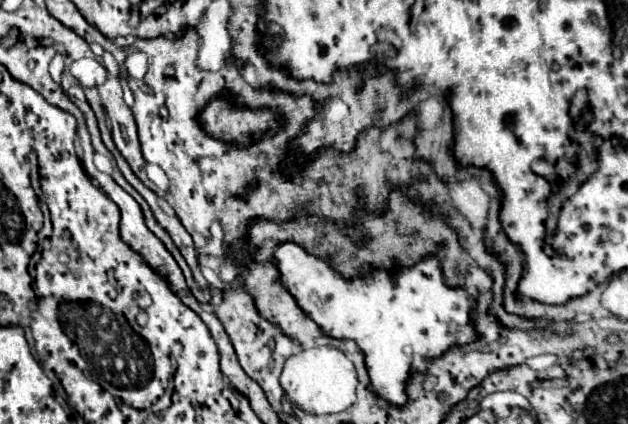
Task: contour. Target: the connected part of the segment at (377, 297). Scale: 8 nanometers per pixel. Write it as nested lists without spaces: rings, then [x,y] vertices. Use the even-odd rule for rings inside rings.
[[[294,241],[276,243],[272,249],[272,255],[276,259],[276,269],[280,273],[282,287],[288,289],[288,293],[294,297],[296,305],[302,307],[306,317],[310,317],[324,335],[334,339],[352,339],[358,349],[364,353],[366,369],[370,373],[370,391],[384,399],[386,403],[394,407],[404,407],[408,403],[406,385],[414,375],[412,361],[414,357],[422,357],[422,361],[432,361],[442,357],[452,347],[468,345],[476,339],[480,339],[476,331],[476,321],[472,319],[474,311],[474,295],[470,295],[464,287],[450,287],[444,281],[444,271],[440,265],[440,257],[428,255],[422,261],[418,261],[414,267],[402,267],[402,271],[392,269],[372,269],[368,275],[362,277],[344,277],[338,273],[328,257],[316,257],[306,253],[306,249]],[[316,293],[322,307],[316,307],[316,303],[310,301],[310,295]],[[450,323],[456,323],[456,329],[450,331]]]

